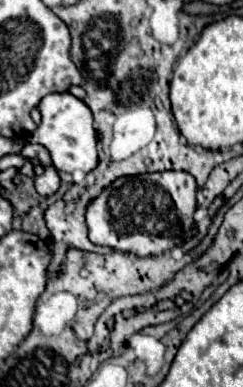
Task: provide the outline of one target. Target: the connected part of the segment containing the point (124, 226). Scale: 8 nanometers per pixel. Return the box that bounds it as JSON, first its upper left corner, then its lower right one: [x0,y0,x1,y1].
[85,170,197,256]

